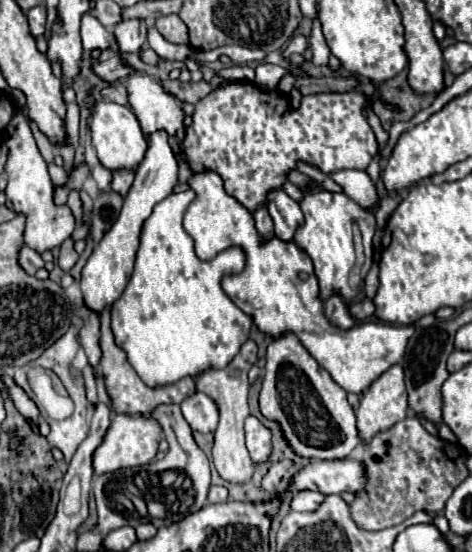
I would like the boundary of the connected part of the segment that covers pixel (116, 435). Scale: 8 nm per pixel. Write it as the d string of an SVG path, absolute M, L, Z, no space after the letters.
M113 413L107 435L93 455L95 475L117 471L117 469L123 469L123 467L137 467L137 465L145 465L145 463L153 461L157 451L159 451L161 439L163 439L163 427L153 417Z

